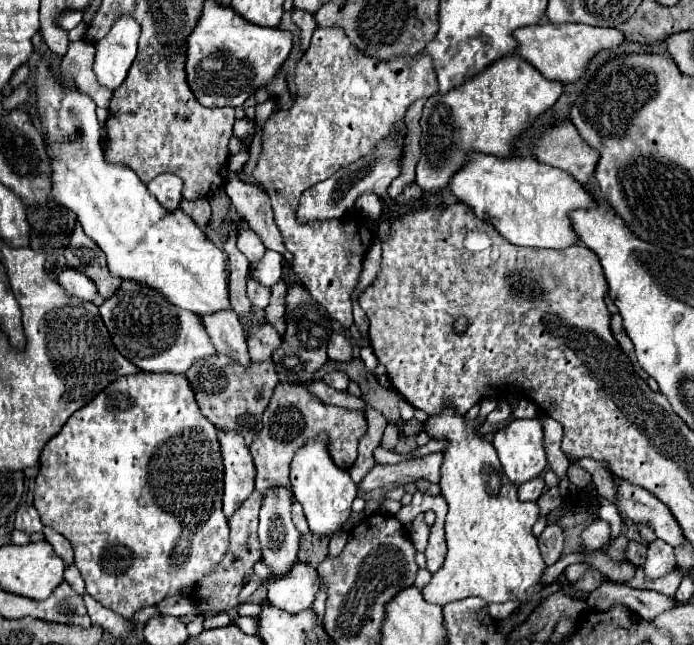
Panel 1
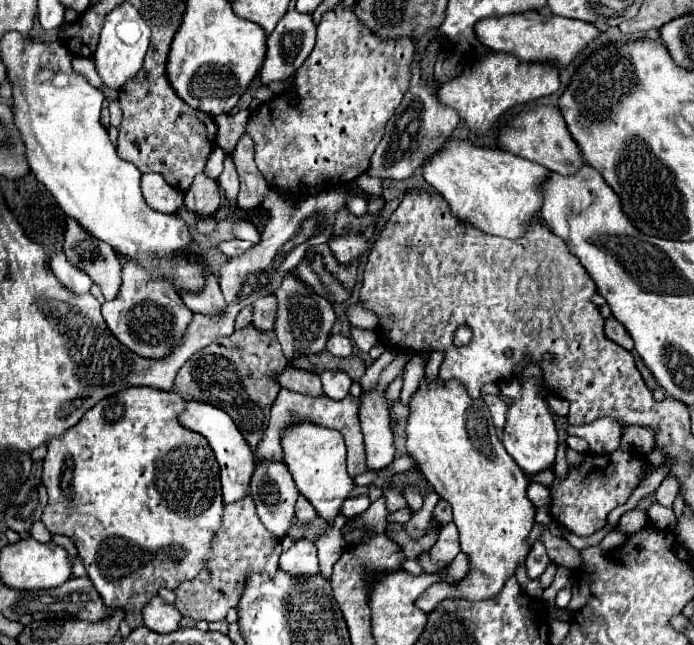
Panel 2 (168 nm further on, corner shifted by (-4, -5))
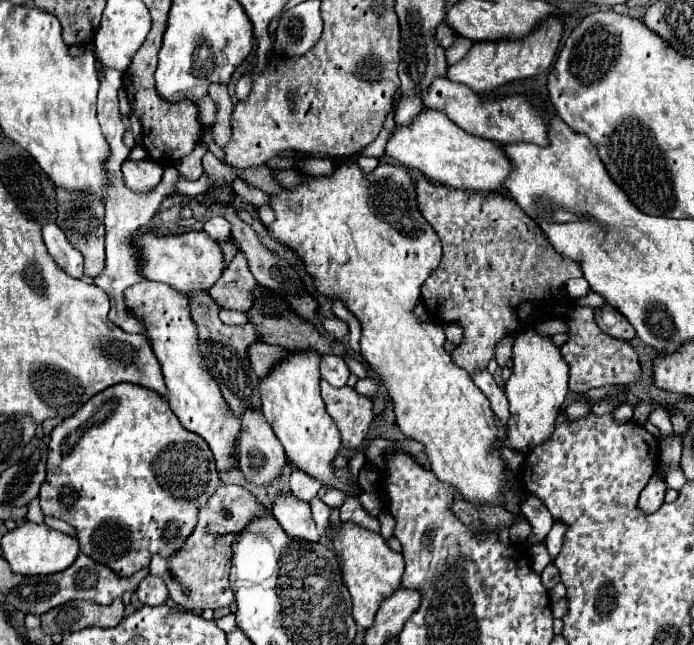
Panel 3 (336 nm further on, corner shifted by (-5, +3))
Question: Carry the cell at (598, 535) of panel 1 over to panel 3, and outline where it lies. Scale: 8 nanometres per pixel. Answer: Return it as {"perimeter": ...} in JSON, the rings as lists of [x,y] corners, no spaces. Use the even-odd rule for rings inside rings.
{"perimeter":[[[653,478],[641,492],[639,496],[639,502],[637,506],[641,508],[641,512],[645,514],[653,514],[659,510],[659,506],[663,504],[663,498],[665,498],[665,490],[667,490],[667,484],[659,478]]]}

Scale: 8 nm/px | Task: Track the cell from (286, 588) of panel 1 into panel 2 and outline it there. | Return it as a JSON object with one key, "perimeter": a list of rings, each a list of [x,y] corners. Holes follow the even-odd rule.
{"perimeter":[[[300,538],[280,556],[280,568],[290,576],[312,576],[318,574],[318,556],[314,542]]]}

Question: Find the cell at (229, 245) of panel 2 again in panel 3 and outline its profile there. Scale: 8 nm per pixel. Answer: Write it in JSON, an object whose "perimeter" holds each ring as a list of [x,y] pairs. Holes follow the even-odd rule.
{"perimeter":[[[211,218],[205,222],[203,230],[215,238],[217,242],[225,242],[231,238],[231,224],[225,220],[225,218]]]}

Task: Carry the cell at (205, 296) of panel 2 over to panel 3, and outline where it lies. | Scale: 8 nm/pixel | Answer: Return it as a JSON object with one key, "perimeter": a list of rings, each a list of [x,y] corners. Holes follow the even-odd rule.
{"perimeter":[[[203,230],[175,234],[175,236],[155,236],[155,234],[143,232],[135,242],[143,256],[143,276],[155,282],[171,284],[187,298],[193,292],[209,290],[221,278],[225,268],[219,244],[213,238],[209,238]]]}

